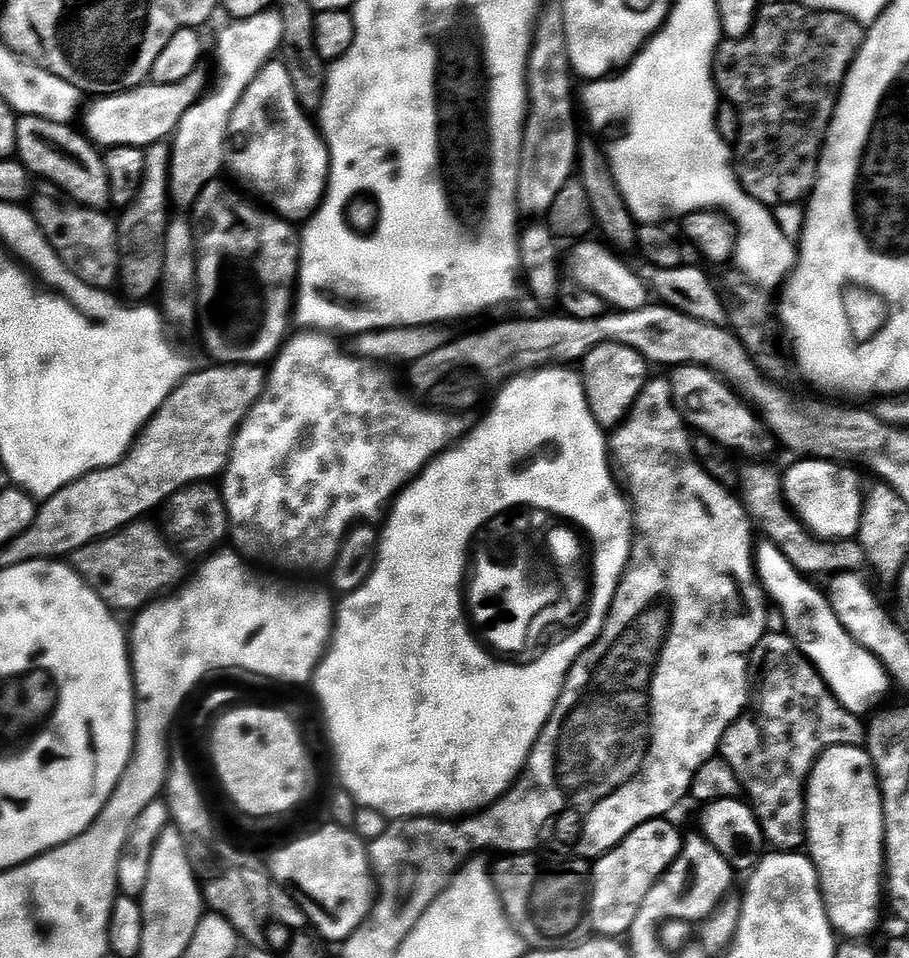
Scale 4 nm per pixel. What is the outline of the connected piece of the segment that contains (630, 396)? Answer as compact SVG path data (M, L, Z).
M607 343L596 345L582 359L582 379L586 398L594 418L605 430L615 430L628 418L644 385L650 379L650 364L636 349L628 345Z

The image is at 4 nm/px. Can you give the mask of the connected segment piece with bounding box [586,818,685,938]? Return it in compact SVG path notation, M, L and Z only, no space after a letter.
M671 819L651 820L638 826L618 846L599 857L590 868L590 895L586 909L587 919L592 920L593 933L602 936L623 937L631 932L634 918L646 894L664 877L669 866L676 861L685 837L671 824Z

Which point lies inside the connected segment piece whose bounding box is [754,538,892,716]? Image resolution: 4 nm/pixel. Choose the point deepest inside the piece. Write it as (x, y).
(860, 682)

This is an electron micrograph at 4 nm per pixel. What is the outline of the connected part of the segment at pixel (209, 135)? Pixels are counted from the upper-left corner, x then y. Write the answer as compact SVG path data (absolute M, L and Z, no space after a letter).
M269 10L254 17L233 19L221 30L220 37L216 40L216 76L214 72L214 83L211 85L210 91L200 97L197 104L190 106L190 110L186 110L182 122L176 127L176 131L170 140L172 152L170 151L168 186L173 201L195 202L202 194L204 187L211 180L217 179L221 175L220 171L225 171L228 159L230 118L236 107L239 106L240 99L246 94L250 82L254 82L254 78L258 78L258 74L267 64L273 63L275 56L272 55L279 50L280 43L283 45L286 40L286 20L279 11L277 12L276 10Z

